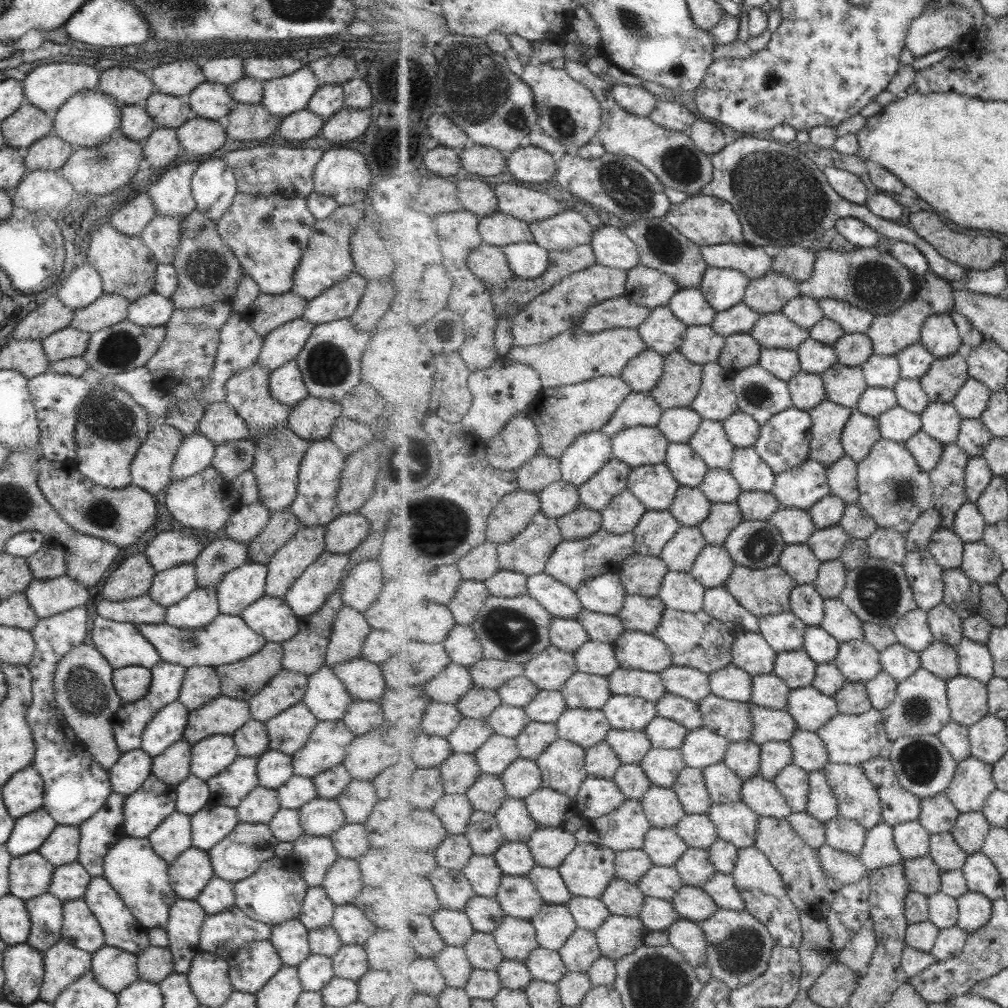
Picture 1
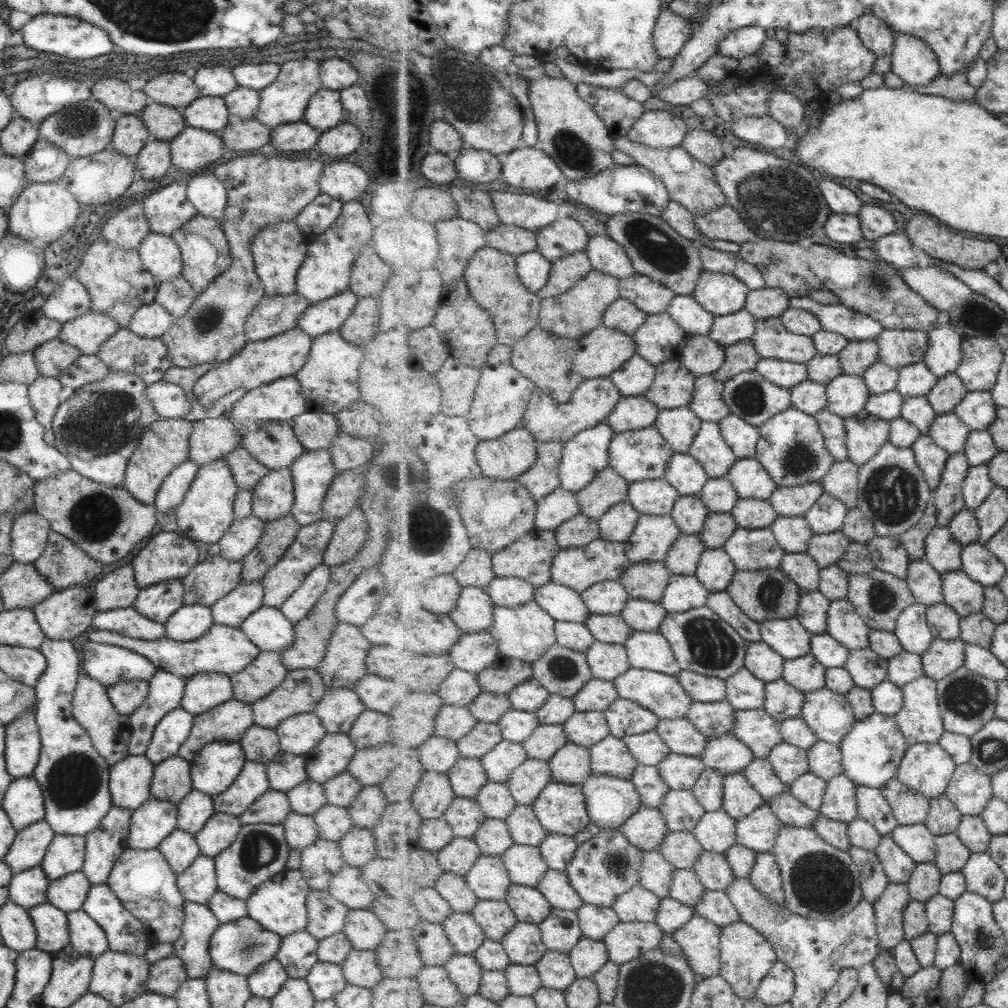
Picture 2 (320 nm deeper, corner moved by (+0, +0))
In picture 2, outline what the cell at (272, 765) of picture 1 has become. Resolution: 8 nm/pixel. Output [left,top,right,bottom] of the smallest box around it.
[265,750,307,793]

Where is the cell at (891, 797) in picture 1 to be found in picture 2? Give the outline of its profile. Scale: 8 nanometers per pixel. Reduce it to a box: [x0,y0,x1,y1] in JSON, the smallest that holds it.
[880,776,930,825]

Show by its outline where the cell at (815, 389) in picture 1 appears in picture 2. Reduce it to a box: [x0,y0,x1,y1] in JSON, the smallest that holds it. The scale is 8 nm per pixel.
[790,379,828,415]

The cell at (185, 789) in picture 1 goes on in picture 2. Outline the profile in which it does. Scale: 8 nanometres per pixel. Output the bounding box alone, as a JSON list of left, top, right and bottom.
[176,790,214,835]

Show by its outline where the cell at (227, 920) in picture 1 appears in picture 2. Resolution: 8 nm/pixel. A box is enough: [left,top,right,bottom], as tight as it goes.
[208,917,280,978]

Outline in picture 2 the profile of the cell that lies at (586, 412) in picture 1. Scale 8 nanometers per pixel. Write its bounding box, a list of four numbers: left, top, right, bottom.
[521,377,623,443]

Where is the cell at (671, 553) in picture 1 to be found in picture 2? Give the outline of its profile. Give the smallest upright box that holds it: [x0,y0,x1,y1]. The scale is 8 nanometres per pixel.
[664,533,707,575]

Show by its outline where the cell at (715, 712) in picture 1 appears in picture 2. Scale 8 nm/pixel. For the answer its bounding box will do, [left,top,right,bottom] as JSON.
[733,708,784,758]

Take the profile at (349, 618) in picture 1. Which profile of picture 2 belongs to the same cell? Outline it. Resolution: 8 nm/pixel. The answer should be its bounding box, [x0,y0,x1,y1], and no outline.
[315,622,369,691]

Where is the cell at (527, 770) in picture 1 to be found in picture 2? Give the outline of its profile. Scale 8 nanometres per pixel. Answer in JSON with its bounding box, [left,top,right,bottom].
[508,757,553,805]

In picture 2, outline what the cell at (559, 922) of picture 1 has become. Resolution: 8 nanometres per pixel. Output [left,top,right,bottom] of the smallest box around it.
[541,908,583,953]

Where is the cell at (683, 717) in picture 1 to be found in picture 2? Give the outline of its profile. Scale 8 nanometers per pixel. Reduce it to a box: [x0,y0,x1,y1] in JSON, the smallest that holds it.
[688,701,736,736]

